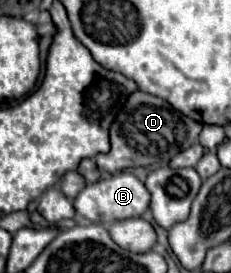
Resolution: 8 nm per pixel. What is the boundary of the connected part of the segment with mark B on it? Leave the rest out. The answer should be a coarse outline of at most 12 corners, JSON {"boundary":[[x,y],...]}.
{"boundary":[[130,172],[88,184],[74,198],[90,222],[142,216],[148,188]]}

